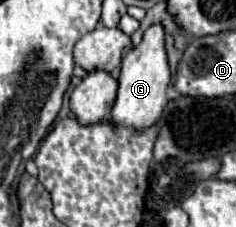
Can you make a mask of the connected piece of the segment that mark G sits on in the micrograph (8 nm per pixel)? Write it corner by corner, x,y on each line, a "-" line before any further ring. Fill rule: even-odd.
155,23
145,29
143,39
137,47
129,49
123,57
121,75
119,75
119,89
117,89
117,101
111,111
111,119
117,125
129,125
129,127
149,127
155,125
161,117
163,107
167,105
167,87
171,83
171,69
167,61
165,51
165,27
161,23

